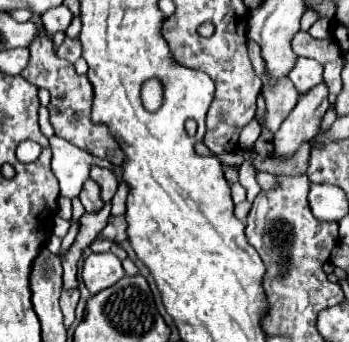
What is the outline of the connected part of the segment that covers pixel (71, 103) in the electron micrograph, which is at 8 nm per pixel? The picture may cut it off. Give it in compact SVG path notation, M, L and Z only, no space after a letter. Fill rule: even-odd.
M40 20L36 22L36 26L38 26L38 36L30 44L30 64L26 66L26 70L22 70L22 78L26 78L28 82L36 84L38 88L46 88L50 92L48 112L50 112L50 124L54 128L54 134L60 138L66 138L68 142L90 152L92 156L106 158L111 163L122 166L124 153L118 144L114 144L114 138L110 136L108 128L102 128L102 126L96 126L90 122L92 86L88 84L88 78L78 76L70 62L56 58L56 54L52 50L52 40L48 38Z

